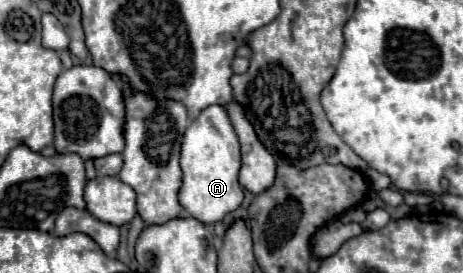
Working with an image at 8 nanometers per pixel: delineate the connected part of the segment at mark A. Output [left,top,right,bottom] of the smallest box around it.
[178,106,244,224]

